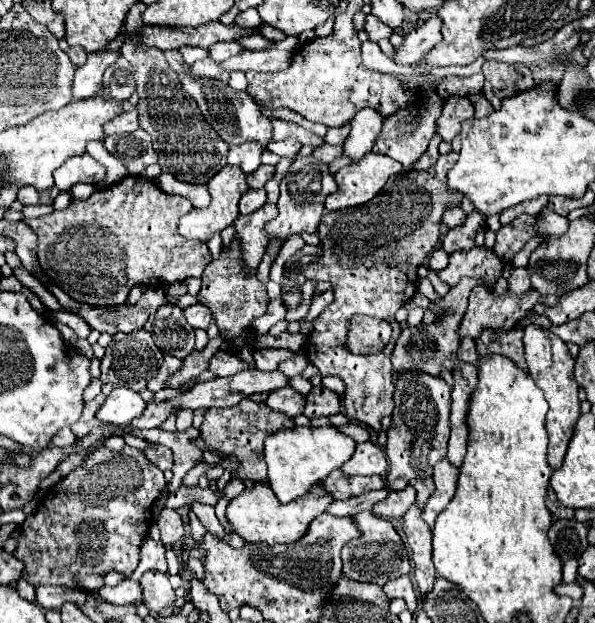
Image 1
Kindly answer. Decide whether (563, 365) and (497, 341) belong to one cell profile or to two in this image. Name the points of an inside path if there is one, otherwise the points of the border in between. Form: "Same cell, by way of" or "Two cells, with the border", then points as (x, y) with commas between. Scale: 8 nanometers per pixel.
Two cells, with the border (524, 329), (523, 344), (524, 357), (526, 360), (526, 371)

